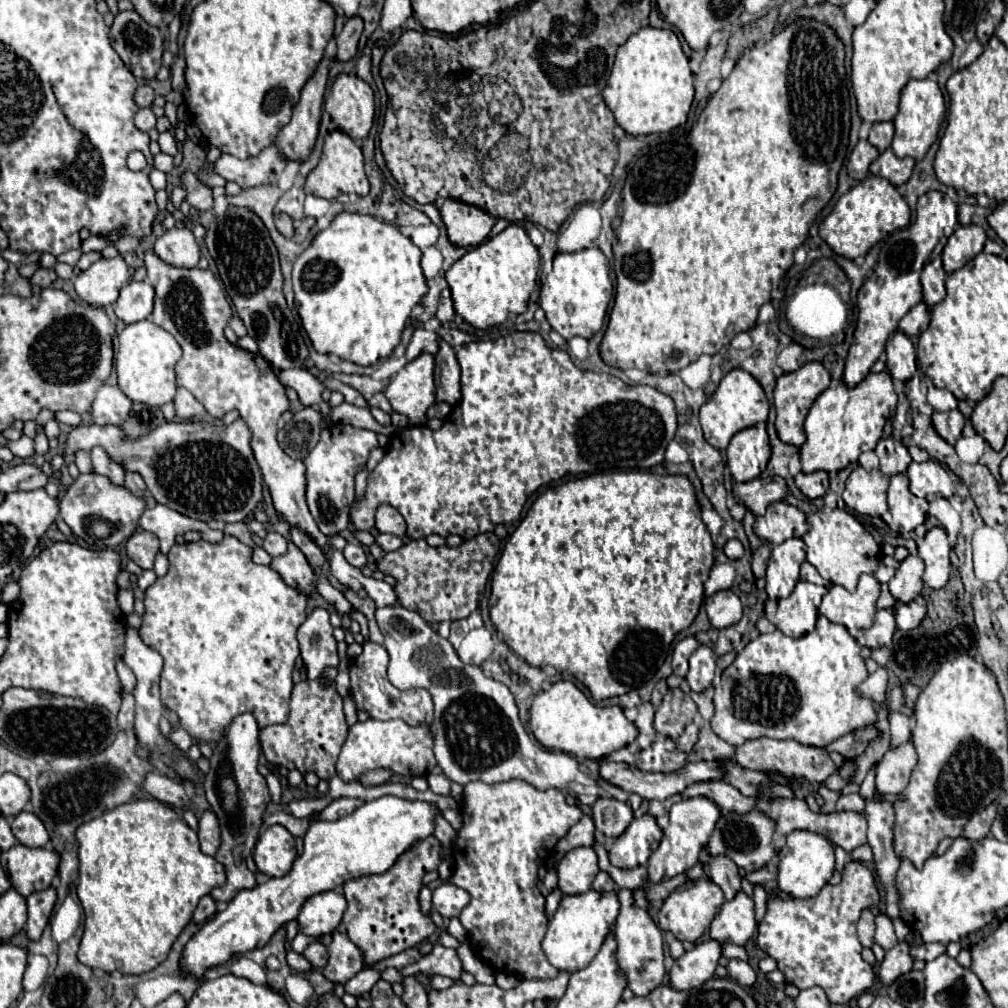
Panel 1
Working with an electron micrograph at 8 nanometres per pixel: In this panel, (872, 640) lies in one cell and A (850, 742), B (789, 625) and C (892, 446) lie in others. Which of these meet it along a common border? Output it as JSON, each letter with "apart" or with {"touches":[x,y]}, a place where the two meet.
{"A":"apart","B":"apart","C":"apart"}

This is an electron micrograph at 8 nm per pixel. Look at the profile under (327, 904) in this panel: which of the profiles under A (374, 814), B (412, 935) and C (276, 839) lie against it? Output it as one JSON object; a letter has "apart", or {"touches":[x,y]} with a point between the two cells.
{"A":{"touches":[314,895]},"B":{"touches":[346,904]},"C":"apart"}

